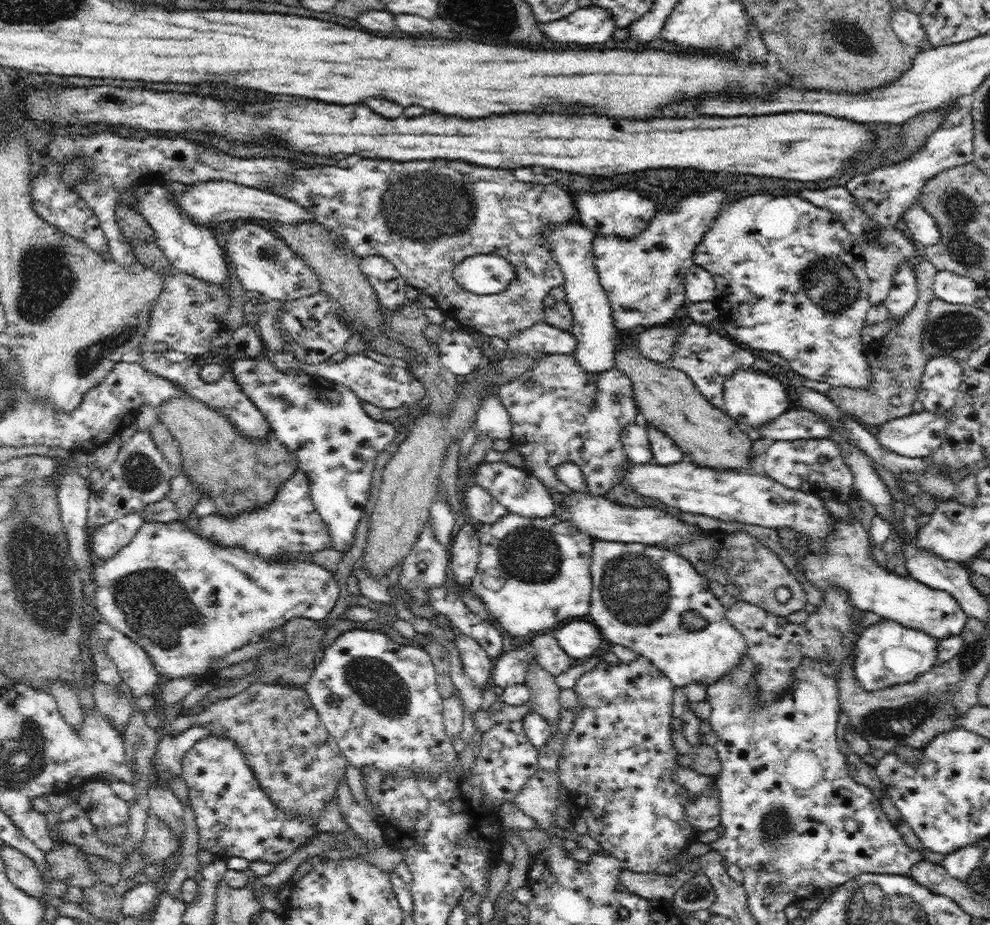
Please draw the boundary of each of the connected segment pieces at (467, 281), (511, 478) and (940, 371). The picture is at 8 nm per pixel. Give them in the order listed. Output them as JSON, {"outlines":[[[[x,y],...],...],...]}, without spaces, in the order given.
{"outlines":[[[[474,255],[458,264],[453,278],[459,286],[478,296],[498,294],[515,280],[516,270],[498,255]]],[[[505,461],[479,462],[474,470],[475,484],[485,488],[506,507],[508,513],[528,518],[547,518],[556,514],[556,506],[546,485],[530,470],[508,465]]],[[[953,356],[929,357],[917,396],[925,410],[934,414],[950,410],[955,405],[962,376],[961,363]]]]}

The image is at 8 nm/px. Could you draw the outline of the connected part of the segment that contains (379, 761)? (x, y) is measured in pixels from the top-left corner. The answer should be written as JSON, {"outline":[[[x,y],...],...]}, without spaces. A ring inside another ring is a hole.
{"outline":[[[350,629],[339,635],[329,647],[323,649],[323,652],[323,658],[315,666],[314,672],[310,680],[304,685],[304,688],[310,697],[312,706],[317,710],[322,725],[326,727],[327,732],[336,740],[341,754],[350,765],[357,768],[360,768],[360,766],[375,766],[378,770],[385,773],[396,772],[396,775],[400,775],[400,777],[406,777],[411,772],[426,772],[426,775],[432,775],[432,777],[438,777],[443,772],[448,772],[448,775],[455,774],[458,766],[460,766],[460,762],[457,752],[453,748],[453,742],[446,735],[442,710],[443,696],[440,694],[436,684],[436,669],[430,655],[423,647],[396,643],[388,637],[386,632],[380,630]]]}

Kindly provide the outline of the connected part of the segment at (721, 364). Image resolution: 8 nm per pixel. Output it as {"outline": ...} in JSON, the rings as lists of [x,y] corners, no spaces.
{"outline":[[[684,322],[679,327],[675,342],[672,367],[682,370],[693,381],[697,389],[716,408],[724,410],[724,382],[739,369],[750,369],[754,364],[754,349],[742,344],[730,336],[720,335],[706,325]]]}

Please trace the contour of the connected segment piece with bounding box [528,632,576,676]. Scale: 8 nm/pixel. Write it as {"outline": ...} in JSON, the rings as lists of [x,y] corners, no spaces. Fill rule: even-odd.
{"outline":[[[552,632],[540,633],[531,638],[528,643],[534,649],[538,664],[554,676],[568,670],[576,662],[564,652]]]}

